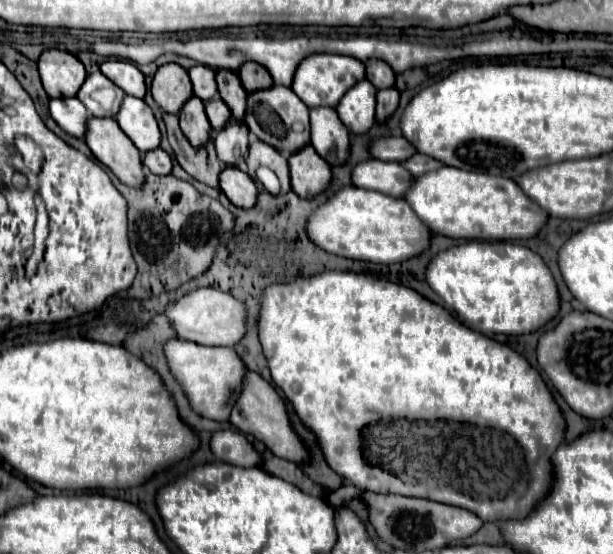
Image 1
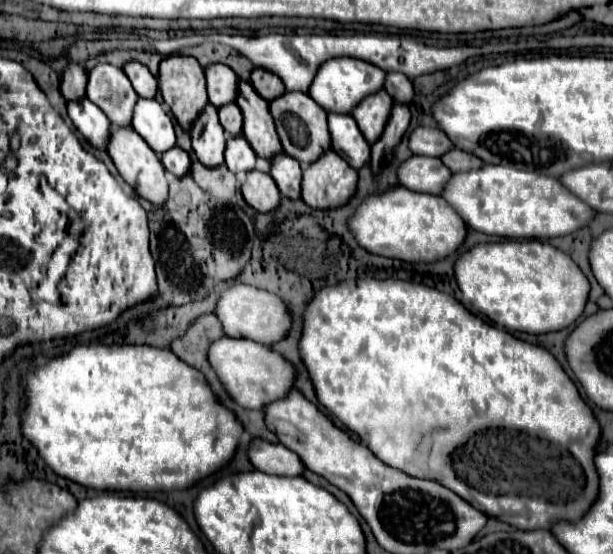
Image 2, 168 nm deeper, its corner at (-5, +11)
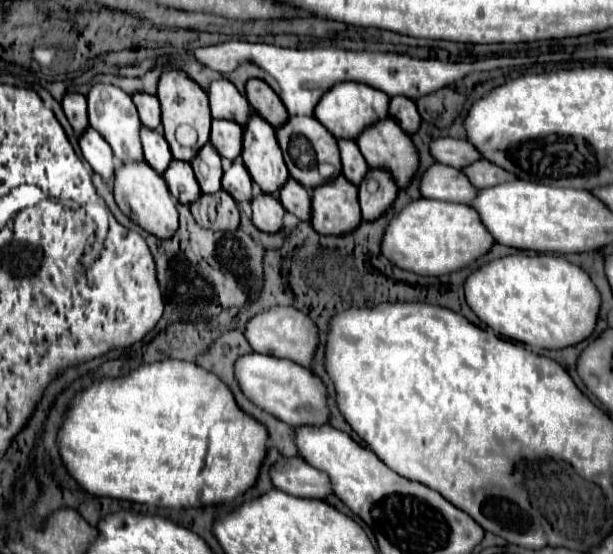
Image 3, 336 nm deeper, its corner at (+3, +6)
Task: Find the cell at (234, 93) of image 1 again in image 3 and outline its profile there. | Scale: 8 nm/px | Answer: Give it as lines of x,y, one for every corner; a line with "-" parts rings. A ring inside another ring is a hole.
251,112
249,122
243,130
241,158
255,184
261,190
267,190
267,194
275,194
289,176
275,138
275,128
257,112

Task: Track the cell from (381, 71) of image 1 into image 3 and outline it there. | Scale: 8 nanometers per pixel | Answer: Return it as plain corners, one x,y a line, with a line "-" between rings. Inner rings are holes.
391,96
389,114
391,114
391,118
395,118
395,122
399,122
399,126
405,132
409,132
409,134
417,132
421,116
419,116
417,106
415,106
413,100
409,100
405,96

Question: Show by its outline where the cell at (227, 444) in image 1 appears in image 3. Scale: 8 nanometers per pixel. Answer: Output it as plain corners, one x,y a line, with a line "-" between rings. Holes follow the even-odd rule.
281,458
269,470
271,482
275,488
307,498
325,498
331,494
331,486
327,484
327,476
301,458

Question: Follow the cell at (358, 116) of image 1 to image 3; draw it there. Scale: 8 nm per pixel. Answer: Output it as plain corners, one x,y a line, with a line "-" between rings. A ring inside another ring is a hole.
391,116
367,126
355,142
369,166
391,166
399,186
409,184
419,164
417,152
411,138

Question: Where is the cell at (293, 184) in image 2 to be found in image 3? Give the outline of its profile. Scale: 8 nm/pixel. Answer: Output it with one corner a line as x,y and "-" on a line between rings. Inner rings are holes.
287,178
287,182
281,186
279,202
287,212
295,214
299,220
309,220
311,196
295,178

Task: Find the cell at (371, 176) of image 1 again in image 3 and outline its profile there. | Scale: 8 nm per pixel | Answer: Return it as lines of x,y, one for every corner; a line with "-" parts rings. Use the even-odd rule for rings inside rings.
433,164
423,172
419,192
427,198
459,204
469,204
475,198
475,188
463,178
463,172
445,164

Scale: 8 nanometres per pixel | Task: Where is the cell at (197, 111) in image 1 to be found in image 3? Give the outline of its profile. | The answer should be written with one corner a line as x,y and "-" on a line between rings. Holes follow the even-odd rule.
207,142
197,154
195,158
191,160
191,166
193,166
193,172
195,172
195,178
201,186
201,192
215,192
221,188
221,156
217,154
217,150
213,148
211,142

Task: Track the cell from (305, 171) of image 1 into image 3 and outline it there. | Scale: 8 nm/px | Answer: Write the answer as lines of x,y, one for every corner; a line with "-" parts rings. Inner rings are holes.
343,174
311,190
311,226
319,234
345,234
359,218
357,186

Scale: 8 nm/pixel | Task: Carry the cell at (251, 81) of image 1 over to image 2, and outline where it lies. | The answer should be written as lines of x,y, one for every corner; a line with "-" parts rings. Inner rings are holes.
253,69
251,85
265,101
273,101
275,97
279,97
279,93
285,93
283,81
265,69

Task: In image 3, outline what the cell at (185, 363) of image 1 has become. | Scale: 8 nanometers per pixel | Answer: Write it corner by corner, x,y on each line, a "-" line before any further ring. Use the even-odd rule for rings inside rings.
243,354
233,364
235,380
241,392
261,410
271,416
283,420
289,426
303,424
325,424
327,422
327,402
325,402
325,386
313,376
305,366
299,366
291,360
281,360
265,354

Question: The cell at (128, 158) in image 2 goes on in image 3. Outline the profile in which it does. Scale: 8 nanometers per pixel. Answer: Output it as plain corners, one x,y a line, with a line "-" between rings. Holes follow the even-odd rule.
125,160
115,168
115,202
135,224
139,224
149,234
157,238
169,238
179,228
179,214
175,210
175,200
171,198
165,180
157,174
145,160

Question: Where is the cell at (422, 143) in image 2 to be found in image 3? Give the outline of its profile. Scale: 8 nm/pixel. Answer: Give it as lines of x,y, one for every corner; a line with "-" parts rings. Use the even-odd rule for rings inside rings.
437,138
429,144
429,154
447,166
463,168
471,162
479,160
479,152
467,142
467,140
455,140
455,138

